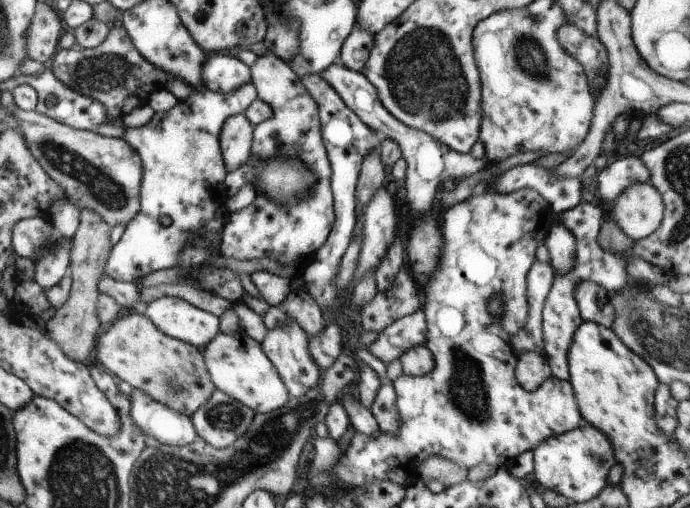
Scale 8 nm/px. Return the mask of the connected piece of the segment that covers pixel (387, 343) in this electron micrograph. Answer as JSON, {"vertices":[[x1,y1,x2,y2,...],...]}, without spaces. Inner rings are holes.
{"vertices":[[423,309,403,316,387,326,367,348,374,357,387,365,399,359,406,350,425,344,427,322]]}

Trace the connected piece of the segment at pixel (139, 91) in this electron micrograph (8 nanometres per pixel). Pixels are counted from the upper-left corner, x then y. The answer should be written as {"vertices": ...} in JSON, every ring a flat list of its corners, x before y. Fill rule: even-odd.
{"vertices":[[122,24,110,29,106,40,94,48,85,49,75,43,71,49,58,49,49,65,62,84,102,102,110,120,121,120,134,108,148,105,151,94,164,89,166,82,173,79,140,54]]}

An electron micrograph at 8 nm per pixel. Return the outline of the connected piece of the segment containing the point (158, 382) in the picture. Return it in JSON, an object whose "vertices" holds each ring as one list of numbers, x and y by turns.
{"vertices":[[124,311,113,323,107,326,104,334,100,335,99,345,96,346,96,361,97,364,115,374,120,380,128,382,133,389,140,388,156,402,165,404,172,410,188,416,193,415,200,406,208,402,216,390,206,368,202,349,160,332,143,313,138,311]]}

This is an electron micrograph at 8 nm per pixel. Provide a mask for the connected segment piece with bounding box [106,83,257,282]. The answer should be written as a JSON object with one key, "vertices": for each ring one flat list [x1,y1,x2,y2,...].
{"vertices":[[253,83,244,84,238,90,228,94,200,90,178,101,178,104,170,110,155,112,152,120,144,126,124,128,125,132,121,137,139,151,143,161,142,192,139,194,141,205,136,218,126,224,120,241,110,252,106,270,110,278,134,282,136,278,144,277,150,272,178,266,182,248,196,234,200,236,198,242,204,242,212,246,217,253,219,252,220,244,222,244,222,230,231,217,227,209,230,196,225,184,227,172,222,158,220,133,225,120,237,114,244,115,256,99,257,90]]}

